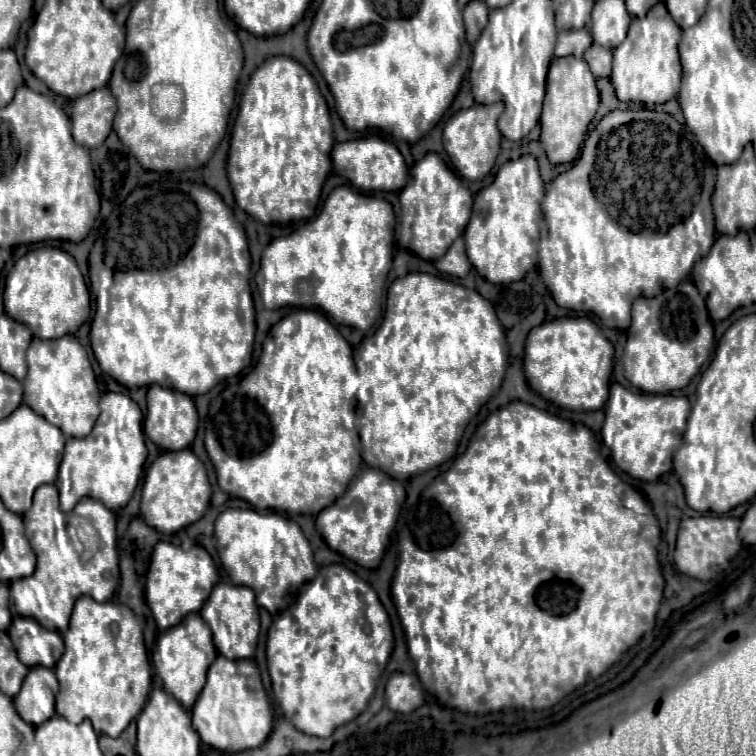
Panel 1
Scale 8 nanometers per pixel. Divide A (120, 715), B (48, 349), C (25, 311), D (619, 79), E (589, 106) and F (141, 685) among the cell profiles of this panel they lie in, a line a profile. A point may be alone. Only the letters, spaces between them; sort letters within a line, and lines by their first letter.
A F
B
C
D
E

